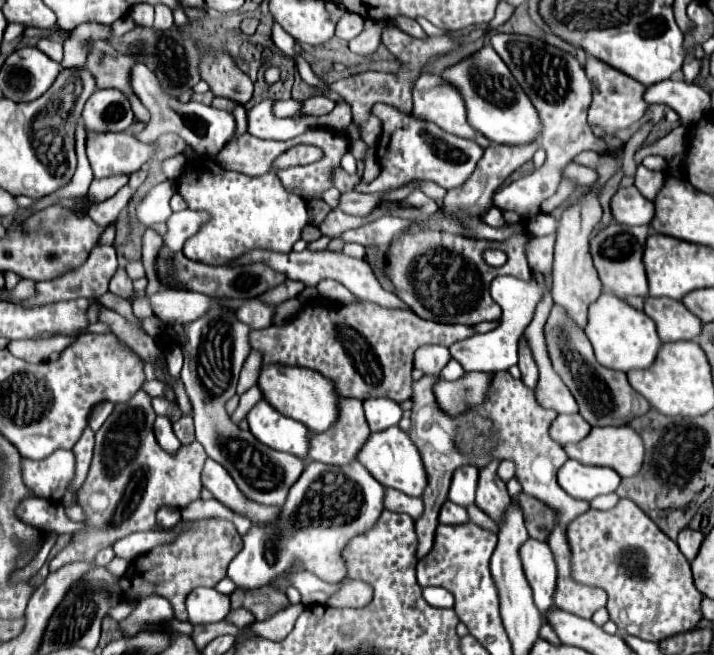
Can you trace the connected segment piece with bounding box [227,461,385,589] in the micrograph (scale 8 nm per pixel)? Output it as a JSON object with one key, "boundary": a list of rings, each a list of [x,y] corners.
{"boundary":[[[309,461],[303,475],[291,487],[281,517],[271,525],[251,527],[243,537],[243,549],[231,561],[227,577],[239,589],[259,589],[259,585],[269,585],[279,573],[287,571],[293,559],[301,559],[305,571],[315,573],[327,583],[339,583],[347,575],[341,551],[351,537],[367,533],[379,521],[383,491],[383,485],[359,461],[351,461],[347,467]]]}

